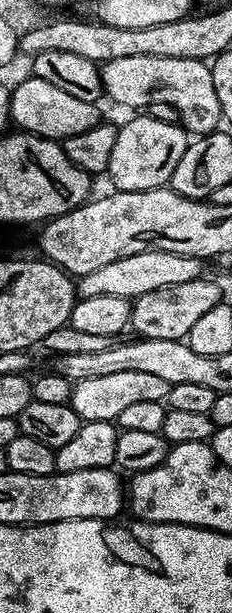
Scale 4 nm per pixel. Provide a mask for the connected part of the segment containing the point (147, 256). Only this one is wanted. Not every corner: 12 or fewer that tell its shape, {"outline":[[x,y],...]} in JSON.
{"outline":[[154,249],[78,276],[78,298],[135,300],[204,278],[204,260]]}

